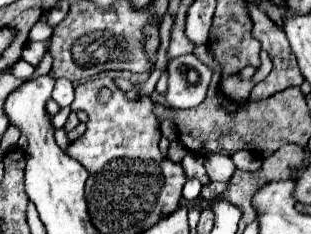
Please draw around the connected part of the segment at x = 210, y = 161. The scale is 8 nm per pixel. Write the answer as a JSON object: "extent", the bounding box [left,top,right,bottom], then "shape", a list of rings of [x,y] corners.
{"extent":[204,152,236,182],"shape":[[[214,152],[204,156],[204,168],[206,168],[206,174],[210,176],[210,180],[214,180],[214,182],[226,182],[228,178],[232,178],[232,174],[236,170],[230,156],[214,154]]]}

